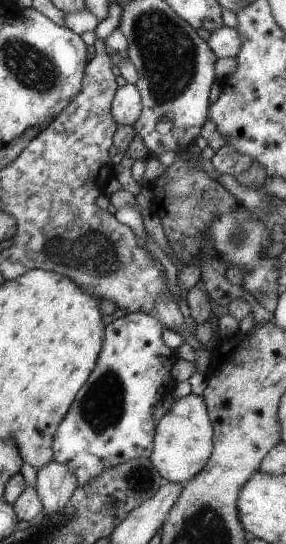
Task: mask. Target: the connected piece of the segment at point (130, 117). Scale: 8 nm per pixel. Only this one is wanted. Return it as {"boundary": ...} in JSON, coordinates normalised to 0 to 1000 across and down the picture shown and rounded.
{"boundary":[[[441,153],[402,167],[388,186],[388,213],[413,232],[458,232],[490,211],[493,178],[472,156]]]}

